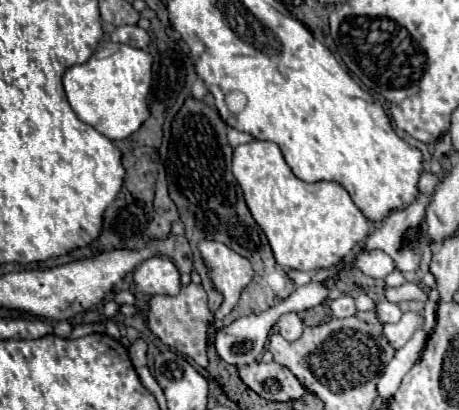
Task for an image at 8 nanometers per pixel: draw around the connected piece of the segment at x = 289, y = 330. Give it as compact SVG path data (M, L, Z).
M286 313L284 317L280 317L280 321L276 323L276 329L282 333L284 339L288 341L296 341L302 331L304 331L304 323L300 319L298 313Z

